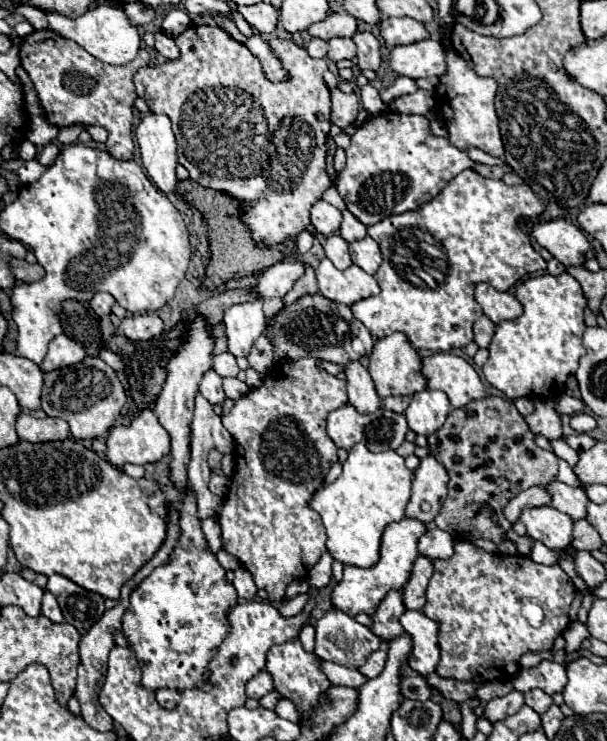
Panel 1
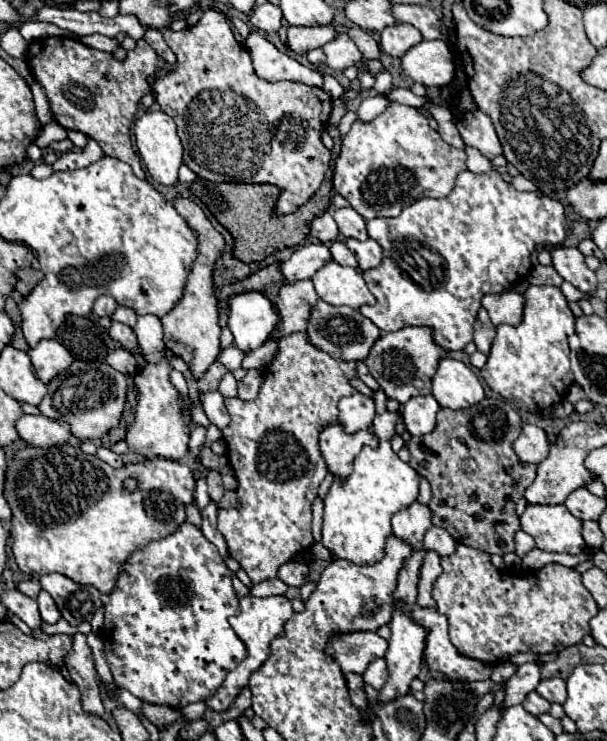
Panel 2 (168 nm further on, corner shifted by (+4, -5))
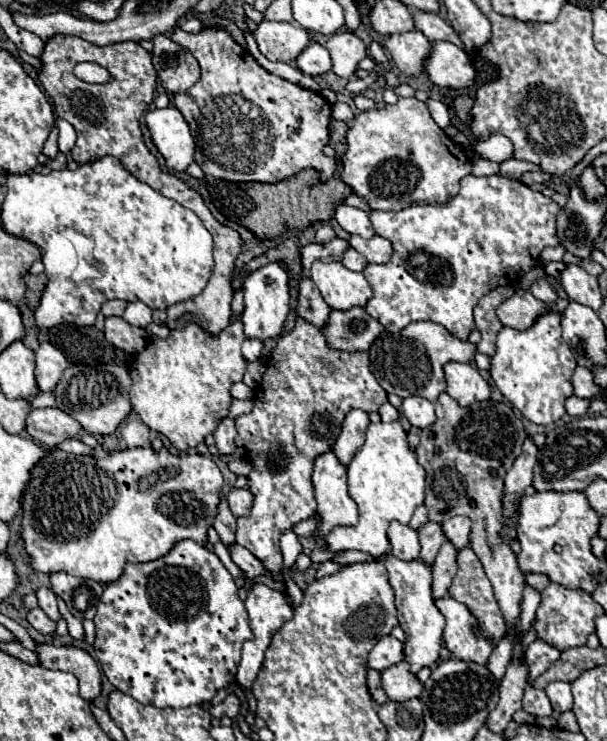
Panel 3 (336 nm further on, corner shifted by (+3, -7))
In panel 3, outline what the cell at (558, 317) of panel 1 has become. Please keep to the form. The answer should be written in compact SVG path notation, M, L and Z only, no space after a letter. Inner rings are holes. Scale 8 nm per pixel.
M547 309L525 331L503 327L497 335L497 353L491 359L489 373L503 397L529 421L541 425L559 421L565 415L565 399L573 395L571 377L575 373L571 349L561 337L561 311Z

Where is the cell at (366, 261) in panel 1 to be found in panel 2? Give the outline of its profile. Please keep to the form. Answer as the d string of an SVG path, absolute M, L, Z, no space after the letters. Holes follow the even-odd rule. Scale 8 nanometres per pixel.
M348 239L346 247L356 255L358 265L362 271L378 267L382 261L382 247L378 241L374 239L366 239L366 241L358 241L358 239Z

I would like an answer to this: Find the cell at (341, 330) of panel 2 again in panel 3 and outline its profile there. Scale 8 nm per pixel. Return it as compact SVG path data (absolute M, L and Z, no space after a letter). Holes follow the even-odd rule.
M355 307L349 311L331 311L323 335L327 345L335 351L367 351L371 343L379 337L383 325L365 313L365 309Z

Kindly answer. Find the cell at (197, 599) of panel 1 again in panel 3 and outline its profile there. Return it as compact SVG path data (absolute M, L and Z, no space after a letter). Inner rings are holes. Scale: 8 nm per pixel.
M191 539L177 541L165 557L155 561L127 563L123 575L105 587L93 619L97 627L95 659L109 683L117 691L153 707L189 707L211 701L219 689L233 681L241 661L241 647L251 639L247 611L237 591L221 559Z

